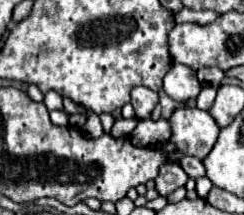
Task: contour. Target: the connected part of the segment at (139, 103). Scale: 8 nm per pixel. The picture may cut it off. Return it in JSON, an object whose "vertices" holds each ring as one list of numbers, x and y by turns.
{"vertices":[[133,87,131,91,131,105,135,107,135,115,137,117,149,117,155,103,157,103,157,93,151,91,149,87]]}

